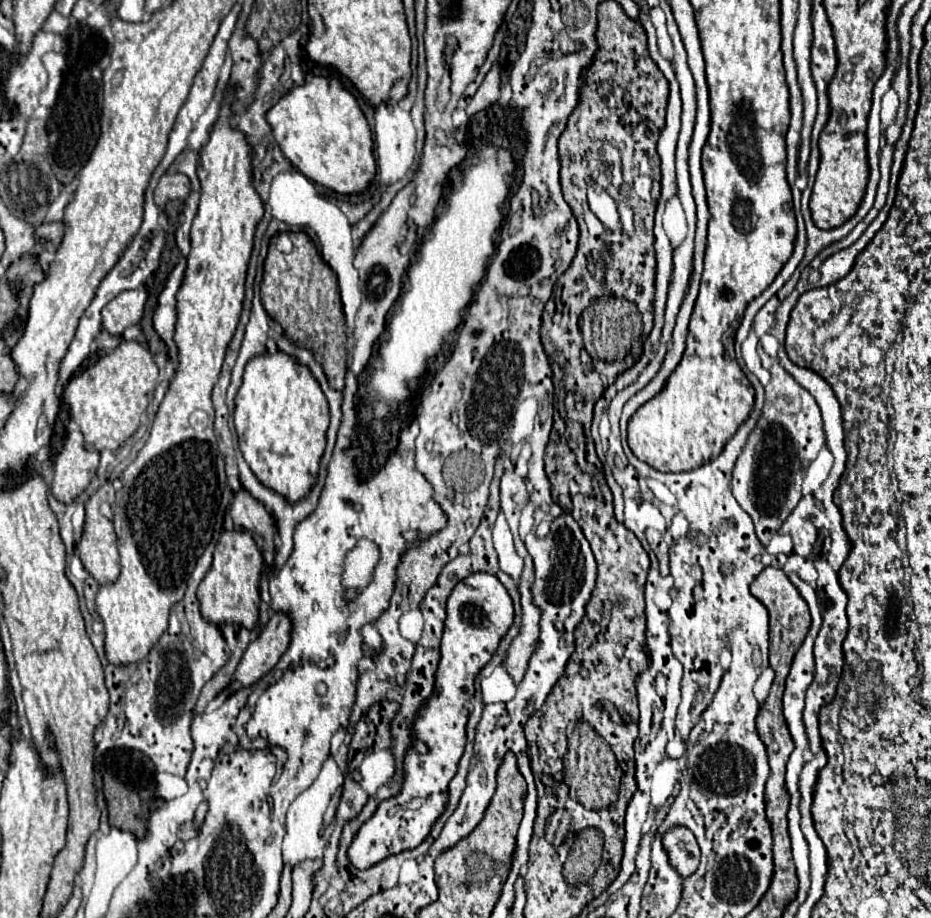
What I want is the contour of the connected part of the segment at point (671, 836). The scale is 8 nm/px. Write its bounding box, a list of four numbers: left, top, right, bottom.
[662,827,700,879]

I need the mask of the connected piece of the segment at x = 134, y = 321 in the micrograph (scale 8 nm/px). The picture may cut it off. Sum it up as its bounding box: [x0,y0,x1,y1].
[102,287,148,335]

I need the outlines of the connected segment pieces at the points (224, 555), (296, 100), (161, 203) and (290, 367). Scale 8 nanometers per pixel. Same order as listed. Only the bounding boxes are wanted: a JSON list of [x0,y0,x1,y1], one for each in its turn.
[[198,531,264,629],[266,77,374,195],[154,173,190,209],[234,351,330,505]]

